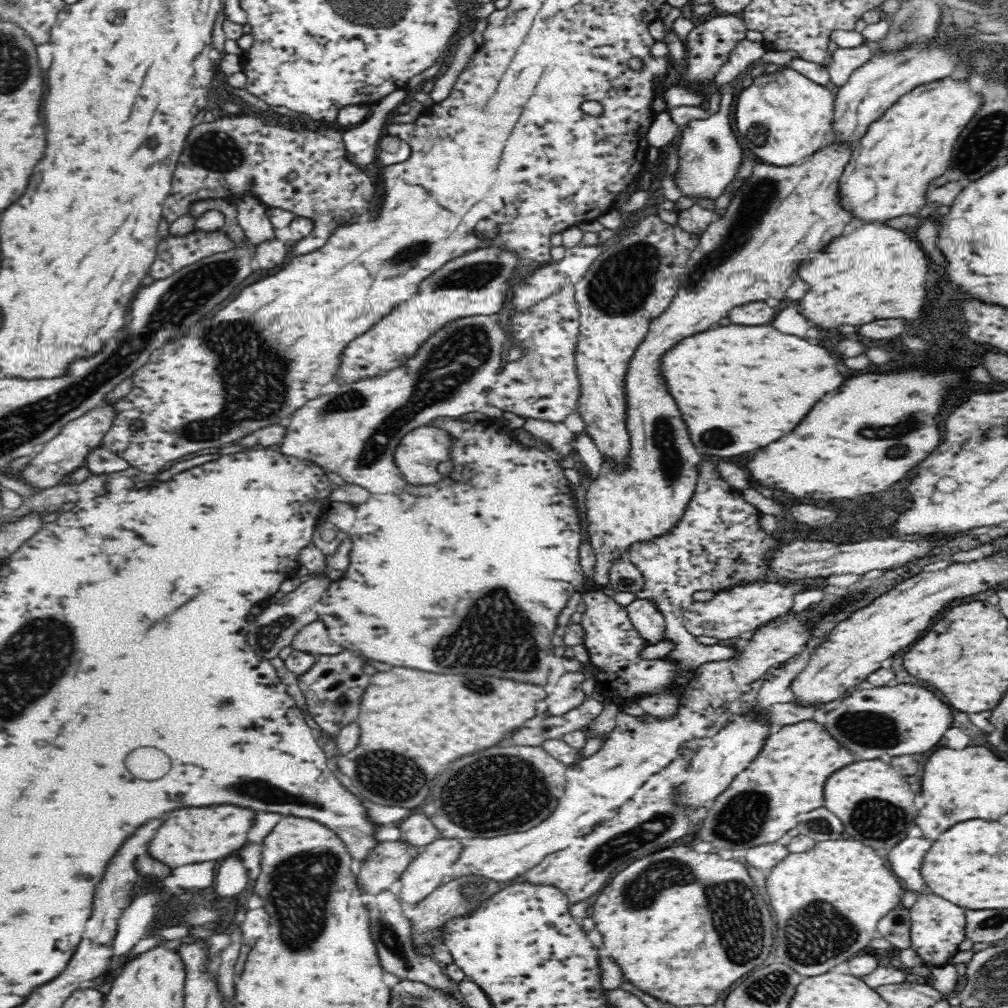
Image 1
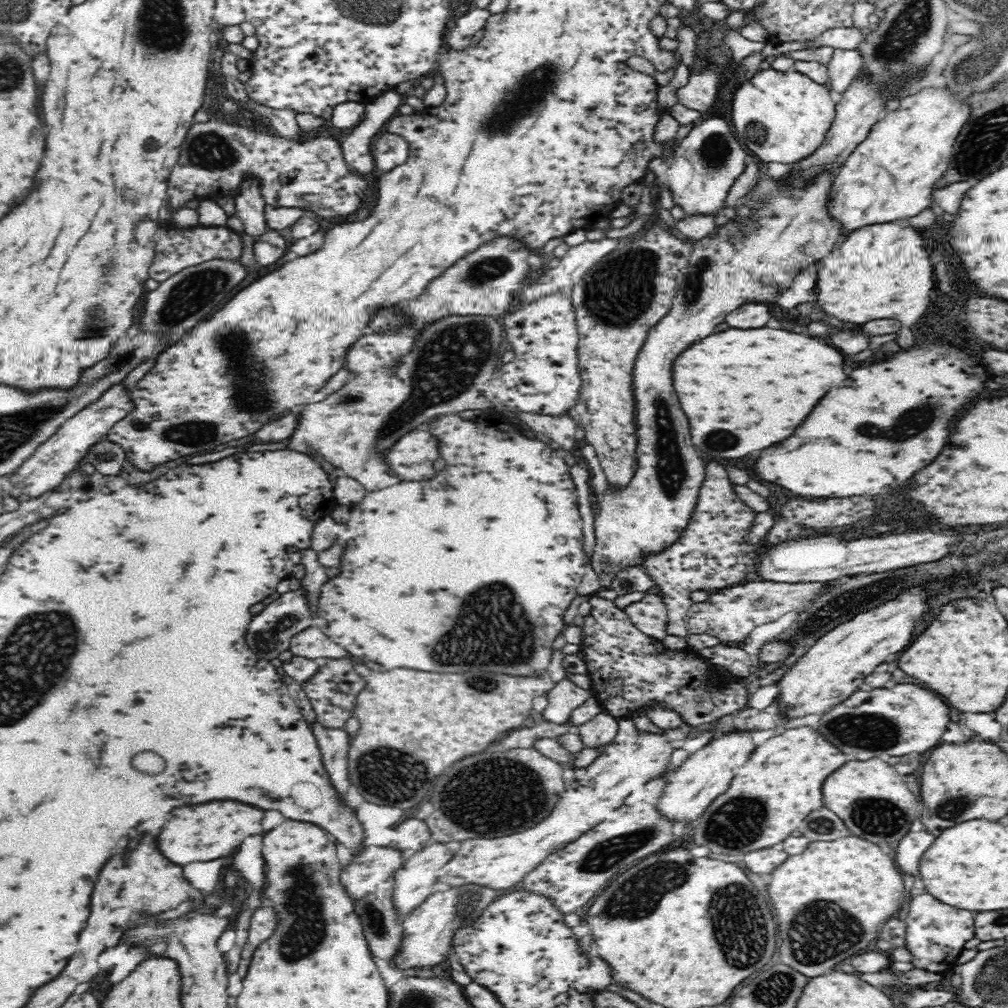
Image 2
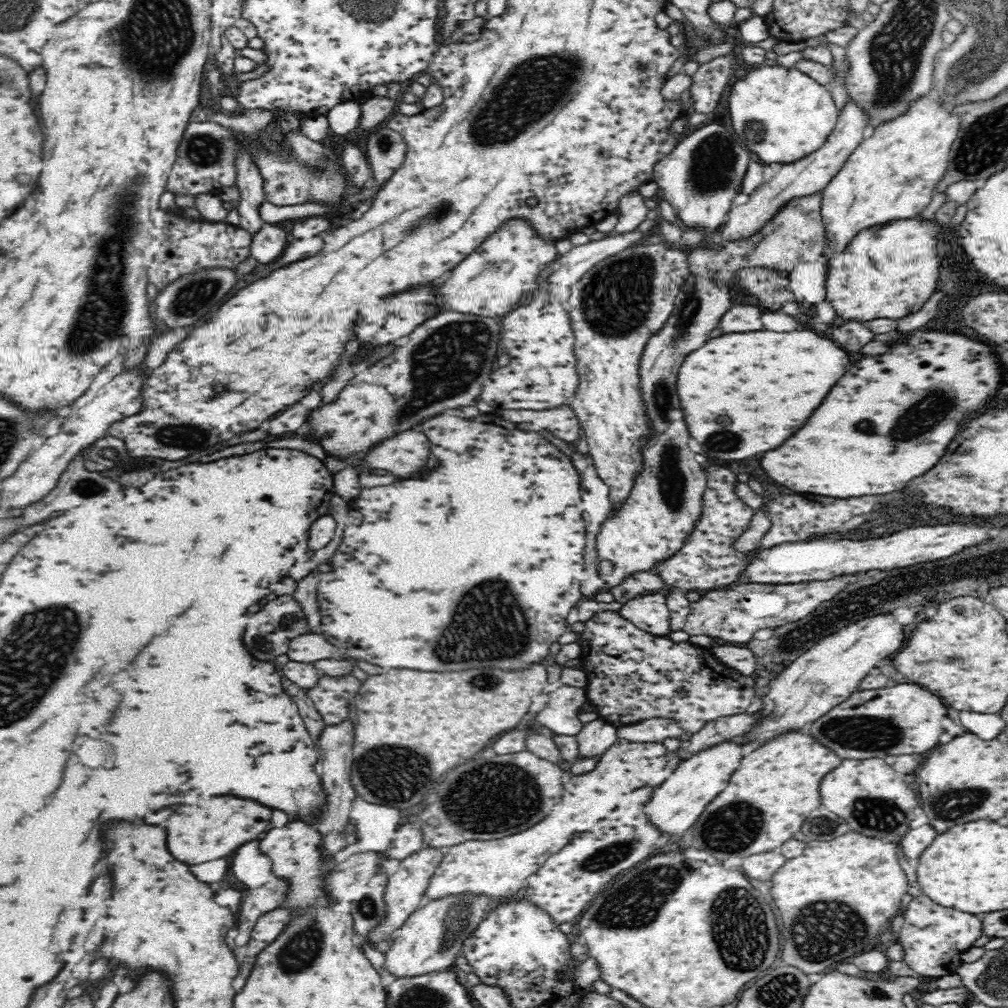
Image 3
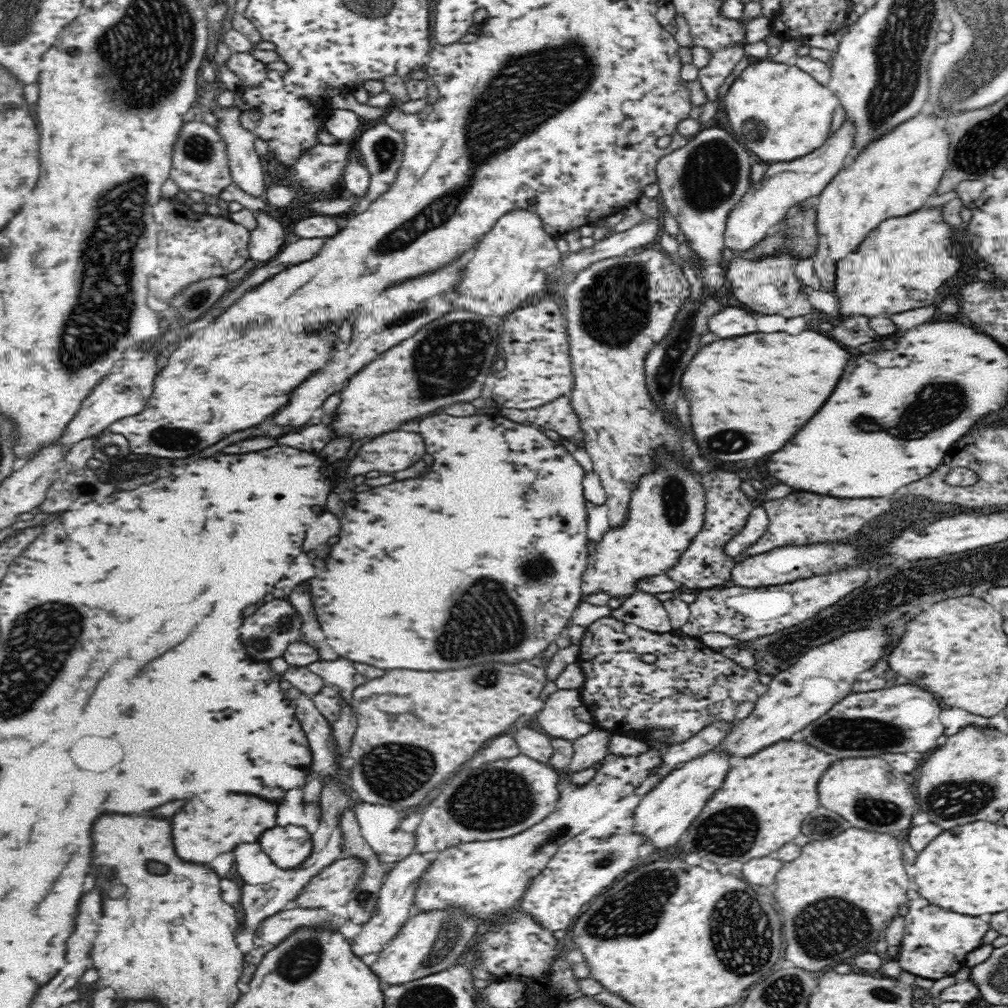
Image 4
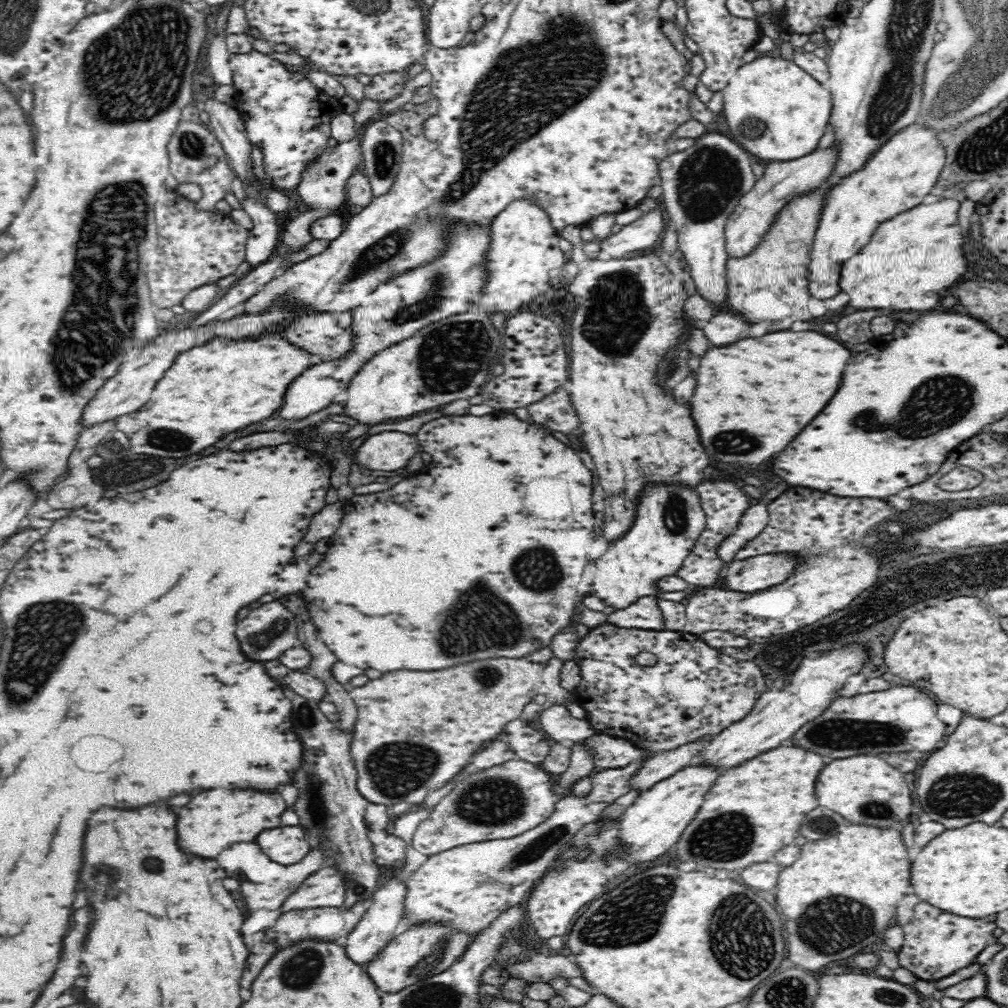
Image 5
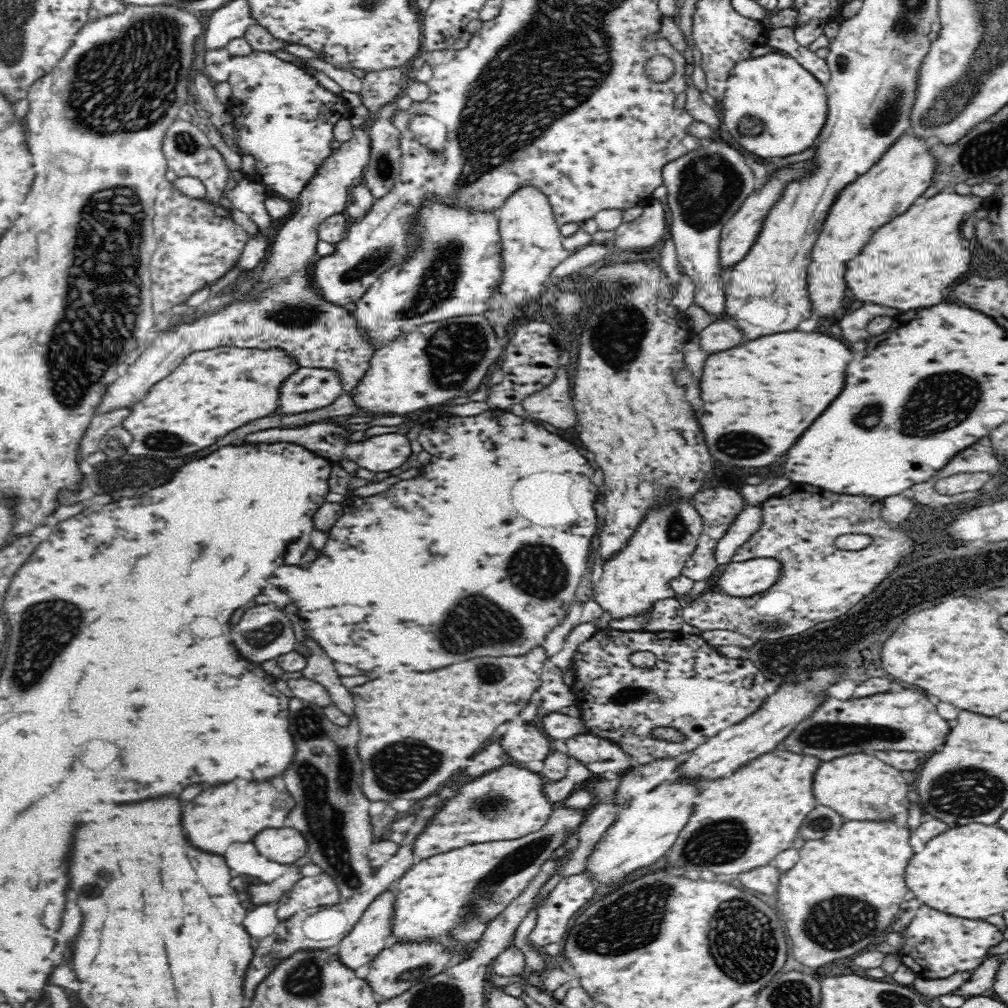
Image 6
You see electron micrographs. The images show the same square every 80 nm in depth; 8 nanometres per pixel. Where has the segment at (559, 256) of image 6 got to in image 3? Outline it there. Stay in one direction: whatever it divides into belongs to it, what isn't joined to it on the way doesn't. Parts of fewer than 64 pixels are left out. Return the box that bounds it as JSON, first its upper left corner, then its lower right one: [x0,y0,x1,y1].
[430,220,557,319]

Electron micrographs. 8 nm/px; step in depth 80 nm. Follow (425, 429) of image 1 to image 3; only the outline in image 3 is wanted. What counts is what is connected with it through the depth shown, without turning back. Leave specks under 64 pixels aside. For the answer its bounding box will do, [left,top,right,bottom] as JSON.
[361,430,430,479]

